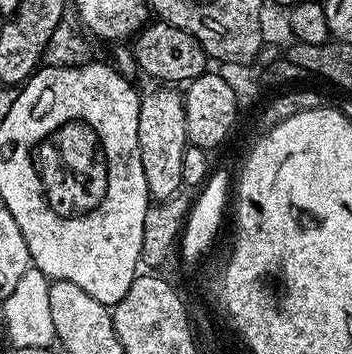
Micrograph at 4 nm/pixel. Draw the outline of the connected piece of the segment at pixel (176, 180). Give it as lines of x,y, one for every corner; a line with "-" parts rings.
173,88
160,89
140,99
137,122
138,148
147,191
156,201
172,198
182,189
183,158
189,145
182,93

